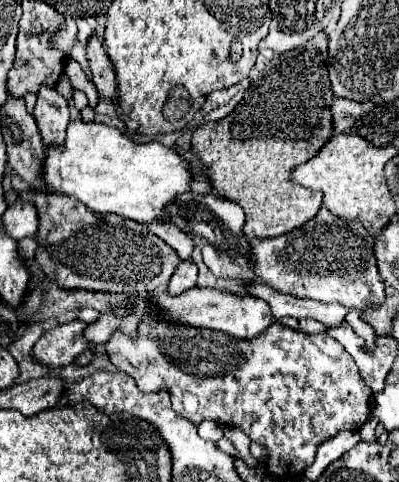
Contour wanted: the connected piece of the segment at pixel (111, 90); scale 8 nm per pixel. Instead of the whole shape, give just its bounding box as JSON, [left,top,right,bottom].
[86,34,116,98]

